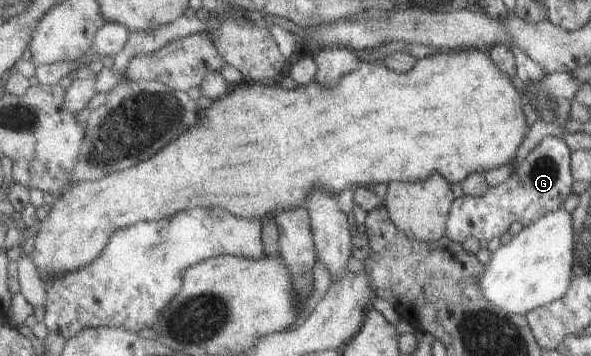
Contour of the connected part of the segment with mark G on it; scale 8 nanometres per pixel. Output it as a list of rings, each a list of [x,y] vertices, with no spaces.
[[[547,135],[503,182],[487,187],[480,196],[455,198],[447,214],[443,235],[460,244],[466,237],[488,242],[491,238],[500,238],[512,222],[528,226],[546,213],[560,208],[575,182],[570,172],[569,154],[568,146],[560,136]]]

